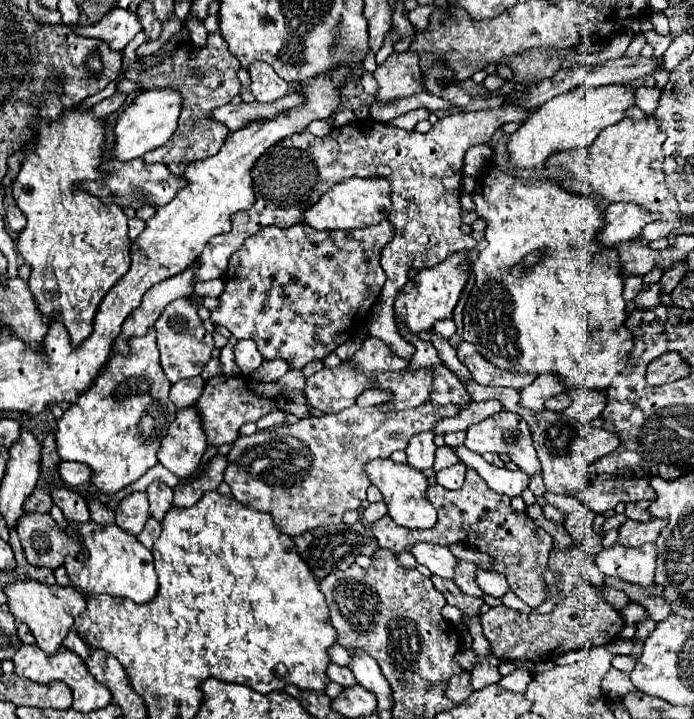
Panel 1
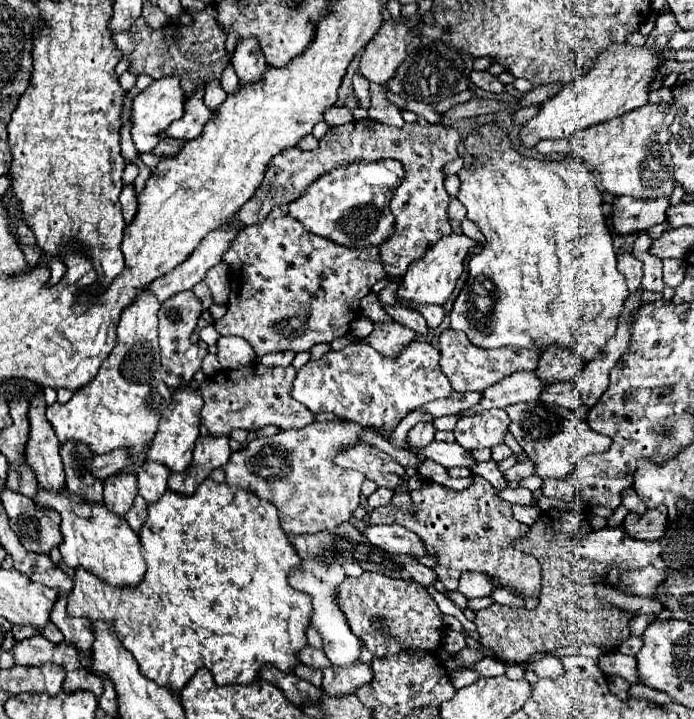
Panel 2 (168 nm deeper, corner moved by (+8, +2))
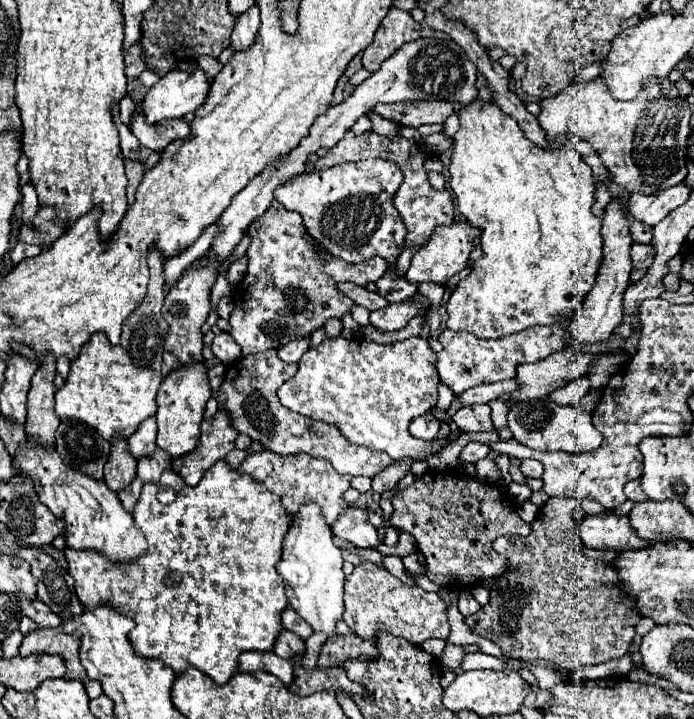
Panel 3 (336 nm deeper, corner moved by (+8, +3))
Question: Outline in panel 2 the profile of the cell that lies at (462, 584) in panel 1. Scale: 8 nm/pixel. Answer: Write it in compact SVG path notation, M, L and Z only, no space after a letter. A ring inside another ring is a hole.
M473 475L471 487L463 491L455 491L435 481L425 481L423 487L409 491L409 495L417 507L415 513L401 511L389 503L373 509L369 523L379 525L395 521L409 531L415 531L427 545L427 551L437 553L439 563L435 565L435 573L449 591L457 591L459 575L463 571L483 571L497 577L501 583L515 579L519 595L539 599L541 565L533 555L527 555L515 547L515 541L529 531L529 525L523 525L513 517L511 503L503 501L489 481L481 475Z

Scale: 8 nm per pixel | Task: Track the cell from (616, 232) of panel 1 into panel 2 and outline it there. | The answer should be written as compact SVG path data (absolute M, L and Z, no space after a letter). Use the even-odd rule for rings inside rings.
M627 195L615 197L611 203L611 225L615 235L627 237L637 231L645 231L665 221L667 199L633 199Z

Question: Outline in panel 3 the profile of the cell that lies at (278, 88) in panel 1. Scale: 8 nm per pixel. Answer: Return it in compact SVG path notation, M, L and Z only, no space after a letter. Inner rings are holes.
M257 4L251 6L247 12L243 12L237 20L235 20L235 28L233 28L233 34L231 34L231 46L239 52L239 50L245 50L253 44L255 40L255 34L259 30L259 8Z

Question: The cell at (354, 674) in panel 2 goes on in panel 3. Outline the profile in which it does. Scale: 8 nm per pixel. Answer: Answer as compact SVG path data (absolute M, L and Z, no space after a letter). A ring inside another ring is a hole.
M351 634L351 636L333 636L333 640L327 640L321 648L321 654L317 658L319 668L329 668L329 666L343 666L351 658L375 658L377 648L375 640L361 640L361 636Z

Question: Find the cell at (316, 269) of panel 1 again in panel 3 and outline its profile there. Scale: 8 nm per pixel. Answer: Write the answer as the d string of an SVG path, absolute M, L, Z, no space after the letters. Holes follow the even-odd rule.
M273 200L269 210L249 226L249 236L249 268L245 278L231 292L235 310L229 318L229 334L241 346L243 356L281 348L291 340L309 336L329 318L343 318L355 302L341 294L337 284L355 282L365 286L367 282L377 282L389 266L379 256L349 264L331 254L319 254L315 250L317 242L305 232L301 216L285 210L277 200Z

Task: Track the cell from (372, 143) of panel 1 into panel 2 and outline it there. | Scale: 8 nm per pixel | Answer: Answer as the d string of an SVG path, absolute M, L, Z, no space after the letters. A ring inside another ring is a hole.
M375 119L349 121L349 125L339 125L337 129L329 129L323 139L319 139L319 147L313 151L303 151L299 147L283 149L269 161L265 171L265 179L255 191L253 199L249 199L239 213L229 221L231 227L249 227L263 221L273 207L285 207L297 197L305 193L305 189L317 181L321 175L331 173L339 165L351 165L355 161L381 161L381 159L397 159L405 169L405 177L401 185L393 191L391 211L395 215L395 231L379 245L381 249L381 265L389 277L403 277L407 267L421 259L439 239L451 233L447 205L449 195L445 191L445 163L459 157L457 147L461 143L461 133L455 125L419 125L407 123L405 127L389 127Z

